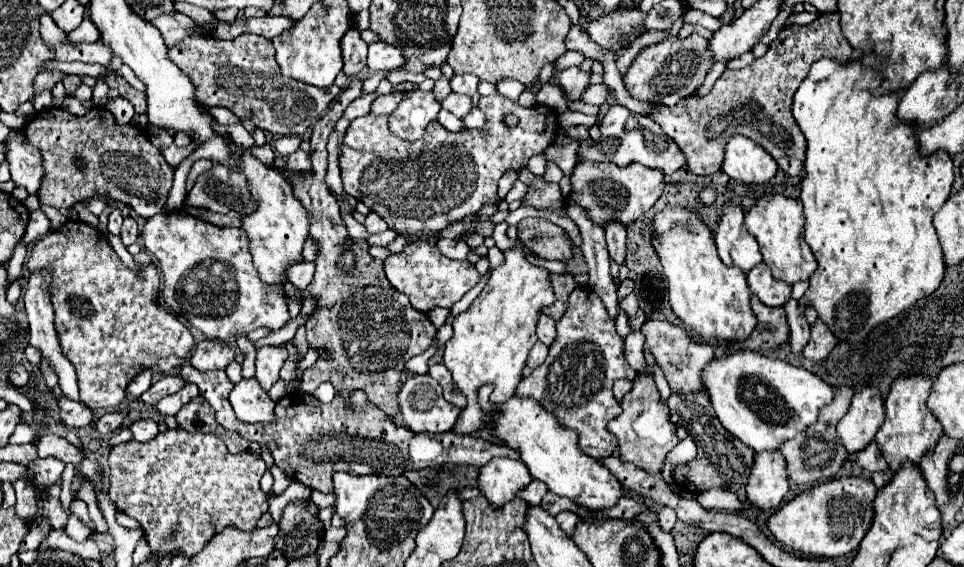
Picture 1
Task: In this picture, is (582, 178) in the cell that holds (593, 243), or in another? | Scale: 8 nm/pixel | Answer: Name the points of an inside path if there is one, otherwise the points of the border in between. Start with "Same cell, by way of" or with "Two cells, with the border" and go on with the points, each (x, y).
Two cells, with the border (568, 199), (584, 208), (589, 218), (604, 229)

